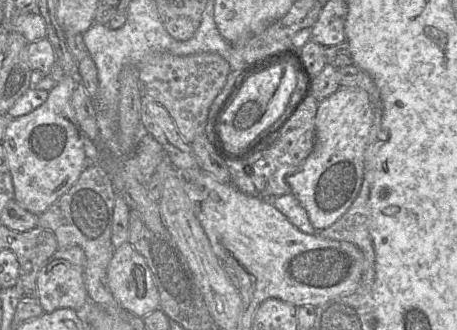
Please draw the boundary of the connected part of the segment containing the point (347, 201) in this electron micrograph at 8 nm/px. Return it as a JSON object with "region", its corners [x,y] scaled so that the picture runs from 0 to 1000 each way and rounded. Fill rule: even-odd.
{"region":[[[744,264],[718,297],[698,306],[689,358],[689,439],[659,509],[628,536],[639,588],[670,636],[691,700],[733,676],[772,618],[796,545],[799,458],[816,379],[816,318],[807,282],[783,264]]]}

